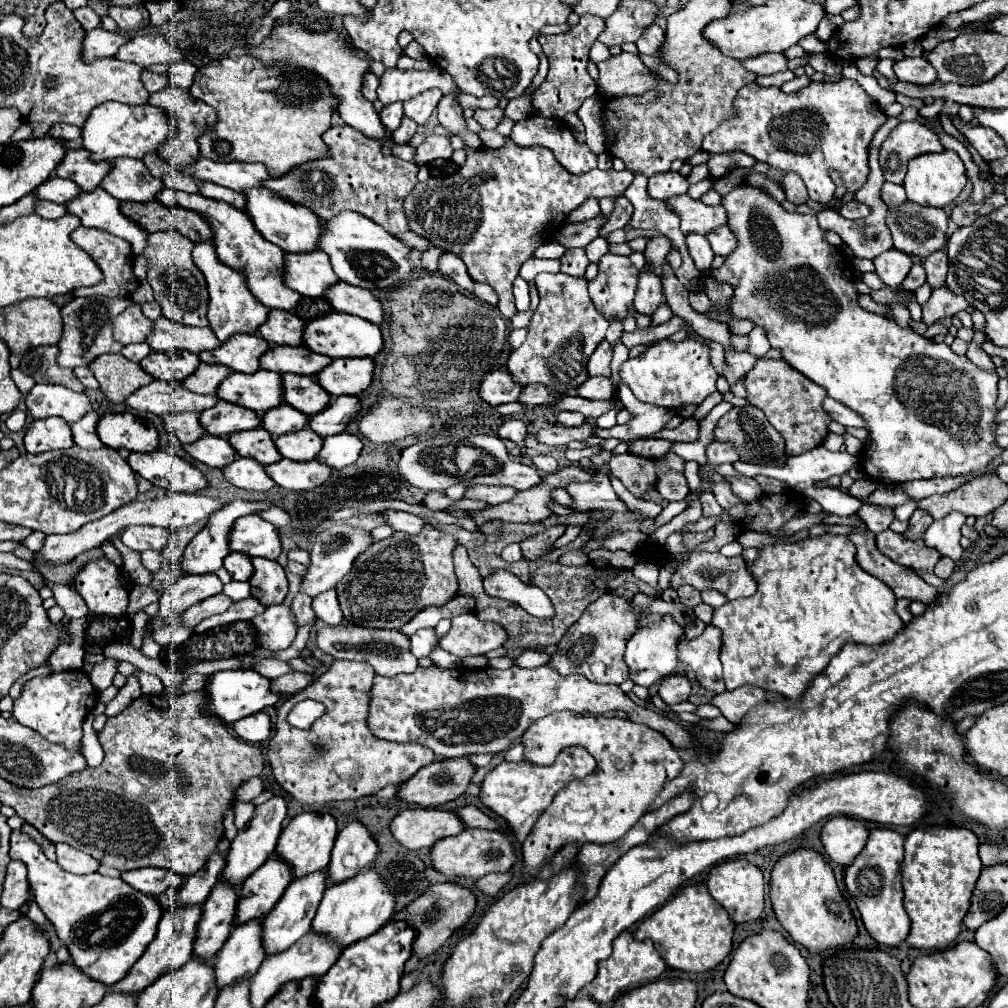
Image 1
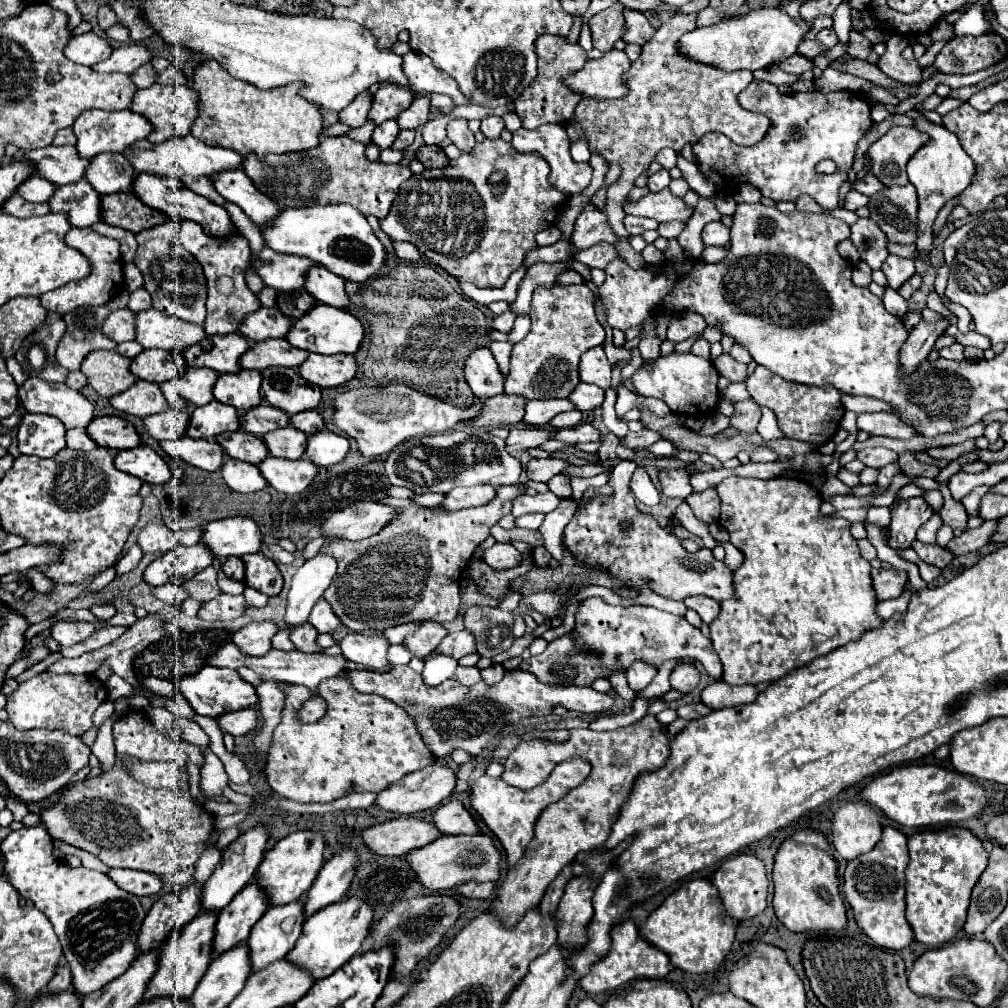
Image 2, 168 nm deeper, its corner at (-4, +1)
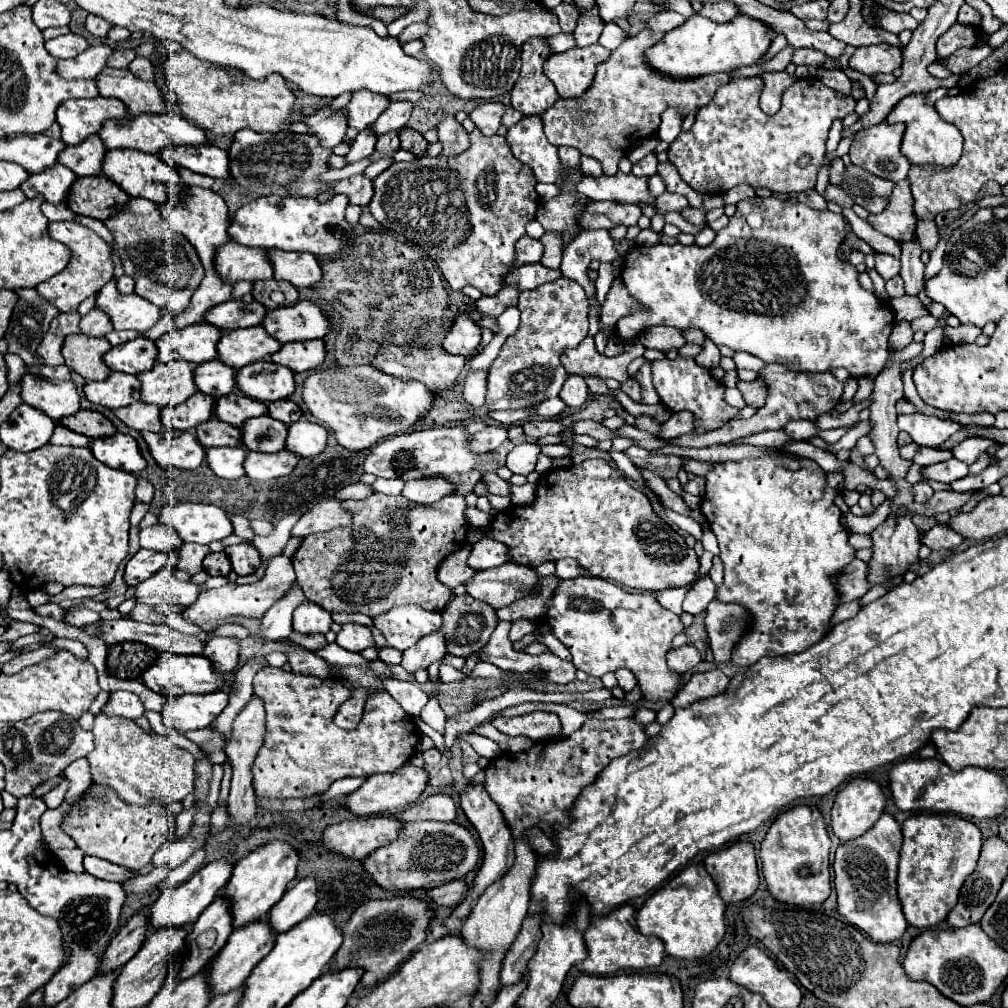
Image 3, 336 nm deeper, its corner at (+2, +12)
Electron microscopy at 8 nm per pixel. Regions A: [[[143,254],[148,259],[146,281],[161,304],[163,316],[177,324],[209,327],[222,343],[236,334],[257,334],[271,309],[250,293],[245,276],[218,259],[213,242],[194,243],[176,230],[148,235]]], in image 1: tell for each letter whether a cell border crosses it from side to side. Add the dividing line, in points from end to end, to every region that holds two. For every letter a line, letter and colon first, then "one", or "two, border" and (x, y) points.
A: two, border (195, 243), (191, 257), (206, 283), (208, 294), (206, 316), (209, 326)

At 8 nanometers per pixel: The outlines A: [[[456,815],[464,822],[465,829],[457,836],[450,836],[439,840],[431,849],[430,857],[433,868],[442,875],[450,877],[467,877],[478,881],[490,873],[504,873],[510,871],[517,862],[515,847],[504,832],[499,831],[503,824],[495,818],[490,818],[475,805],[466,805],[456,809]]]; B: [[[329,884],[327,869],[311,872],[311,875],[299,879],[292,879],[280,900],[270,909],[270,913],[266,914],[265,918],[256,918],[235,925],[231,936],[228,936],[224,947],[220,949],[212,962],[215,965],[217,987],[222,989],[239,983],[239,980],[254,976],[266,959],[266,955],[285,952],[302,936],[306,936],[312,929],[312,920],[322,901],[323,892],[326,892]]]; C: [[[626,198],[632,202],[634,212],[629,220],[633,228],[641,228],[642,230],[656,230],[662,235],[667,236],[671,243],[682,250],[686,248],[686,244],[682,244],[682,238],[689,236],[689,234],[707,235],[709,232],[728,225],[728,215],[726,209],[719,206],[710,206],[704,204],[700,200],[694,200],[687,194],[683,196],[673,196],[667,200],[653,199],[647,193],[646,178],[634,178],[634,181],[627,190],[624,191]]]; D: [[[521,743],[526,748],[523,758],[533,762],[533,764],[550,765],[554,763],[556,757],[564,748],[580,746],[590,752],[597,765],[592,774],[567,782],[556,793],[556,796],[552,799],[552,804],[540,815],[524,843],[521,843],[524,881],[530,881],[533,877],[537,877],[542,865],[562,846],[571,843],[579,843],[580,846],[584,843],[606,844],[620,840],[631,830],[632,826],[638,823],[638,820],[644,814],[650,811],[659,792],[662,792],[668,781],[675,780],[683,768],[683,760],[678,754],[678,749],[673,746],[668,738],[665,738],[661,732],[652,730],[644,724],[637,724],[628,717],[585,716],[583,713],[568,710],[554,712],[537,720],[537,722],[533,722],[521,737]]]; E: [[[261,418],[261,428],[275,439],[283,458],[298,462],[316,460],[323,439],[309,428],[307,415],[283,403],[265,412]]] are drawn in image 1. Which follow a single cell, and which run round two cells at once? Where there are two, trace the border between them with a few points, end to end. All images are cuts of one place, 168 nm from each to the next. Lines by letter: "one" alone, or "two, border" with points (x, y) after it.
A: two, border (465, 827), (481, 828), (497, 830)
B: two, border (263, 918), (261, 922), (261, 940), (262, 947), (267, 954)
C: two, border (665, 200), (679, 217), (679, 229), (684, 235)
D: one
E: two, border (308, 428), (304, 427), (298, 431), (284, 433), (275, 439)

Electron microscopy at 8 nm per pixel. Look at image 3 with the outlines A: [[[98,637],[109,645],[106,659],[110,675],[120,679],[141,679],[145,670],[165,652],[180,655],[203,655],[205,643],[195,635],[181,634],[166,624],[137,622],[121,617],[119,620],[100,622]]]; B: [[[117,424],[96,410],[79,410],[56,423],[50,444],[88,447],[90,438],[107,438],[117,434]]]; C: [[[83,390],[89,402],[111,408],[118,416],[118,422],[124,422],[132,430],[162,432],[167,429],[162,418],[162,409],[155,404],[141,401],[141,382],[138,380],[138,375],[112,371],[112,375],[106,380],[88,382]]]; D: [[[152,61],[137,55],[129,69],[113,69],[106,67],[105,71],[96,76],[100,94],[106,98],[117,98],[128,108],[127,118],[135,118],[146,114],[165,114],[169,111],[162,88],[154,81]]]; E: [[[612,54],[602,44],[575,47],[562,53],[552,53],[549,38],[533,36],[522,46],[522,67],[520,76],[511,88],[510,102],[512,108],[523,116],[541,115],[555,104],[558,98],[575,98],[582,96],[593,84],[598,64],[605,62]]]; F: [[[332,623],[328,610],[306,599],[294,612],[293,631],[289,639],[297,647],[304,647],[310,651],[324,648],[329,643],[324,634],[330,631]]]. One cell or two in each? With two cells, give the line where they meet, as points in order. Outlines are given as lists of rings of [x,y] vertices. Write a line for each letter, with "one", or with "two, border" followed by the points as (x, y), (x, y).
A: two, border (109, 645), (127, 640), (139, 641), (158, 648), (163, 652)
B: two, border (58, 423), (74, 431), (89, 438)
C: two, border (140, 401), (134, 401), (113, 410)
D: two, border (128, 69), (137, 77), (153, 81)
E: two, border (552, 53), (545, 60), (542, 68), (543, 73), (552, 82), (560, 96)
F: two, border (293, 630), (308, 632), (323, 634)

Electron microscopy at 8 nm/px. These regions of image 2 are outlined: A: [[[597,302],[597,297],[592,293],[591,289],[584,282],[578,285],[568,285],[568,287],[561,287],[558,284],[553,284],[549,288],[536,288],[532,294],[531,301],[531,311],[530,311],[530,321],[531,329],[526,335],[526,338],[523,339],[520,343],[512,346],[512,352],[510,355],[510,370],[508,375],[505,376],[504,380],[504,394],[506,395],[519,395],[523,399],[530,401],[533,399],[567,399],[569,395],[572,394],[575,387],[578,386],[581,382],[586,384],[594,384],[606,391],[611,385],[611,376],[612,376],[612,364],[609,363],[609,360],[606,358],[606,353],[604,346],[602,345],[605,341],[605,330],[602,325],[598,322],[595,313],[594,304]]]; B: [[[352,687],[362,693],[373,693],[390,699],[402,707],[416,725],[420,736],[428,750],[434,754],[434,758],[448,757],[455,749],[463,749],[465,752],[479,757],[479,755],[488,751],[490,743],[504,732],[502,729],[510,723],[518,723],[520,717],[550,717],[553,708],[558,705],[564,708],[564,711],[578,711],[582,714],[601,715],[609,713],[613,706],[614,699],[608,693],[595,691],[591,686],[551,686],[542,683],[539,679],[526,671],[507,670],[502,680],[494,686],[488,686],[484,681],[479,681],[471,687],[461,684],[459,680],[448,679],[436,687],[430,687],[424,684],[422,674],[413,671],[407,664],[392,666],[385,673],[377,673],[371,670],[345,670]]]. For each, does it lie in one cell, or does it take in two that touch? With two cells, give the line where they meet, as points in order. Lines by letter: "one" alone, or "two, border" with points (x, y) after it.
A: two, border (601, 345), (592, 347), (580, 357), (578, 377), (581, 381)
B: one

